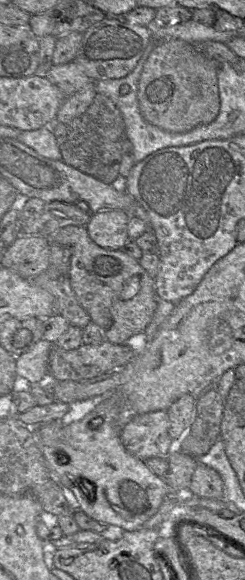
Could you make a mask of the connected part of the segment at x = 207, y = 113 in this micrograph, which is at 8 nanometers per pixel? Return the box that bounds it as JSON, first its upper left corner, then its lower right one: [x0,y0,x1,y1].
[138,39,220,133]

